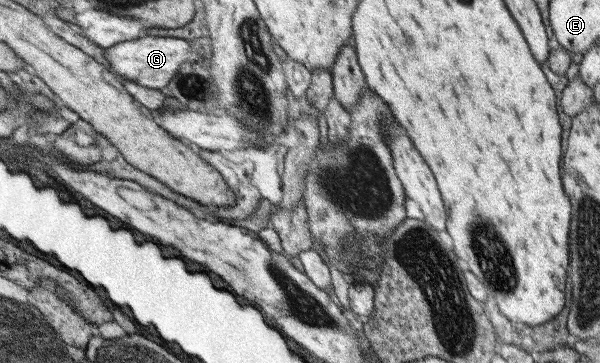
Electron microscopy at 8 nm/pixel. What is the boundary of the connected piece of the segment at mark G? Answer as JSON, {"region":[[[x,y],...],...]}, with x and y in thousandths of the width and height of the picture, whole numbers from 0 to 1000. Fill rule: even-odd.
{"region":[[[240,96],[227,110],[188,121],[177,135],[173,154],[182,165],[177,182],[195,209],[210,212],[210,220],[218,220],[238,240],[270,248],[297,198],[300,176],[325,157],[322,146],[318,149],[318,132],[310,107]]]}

